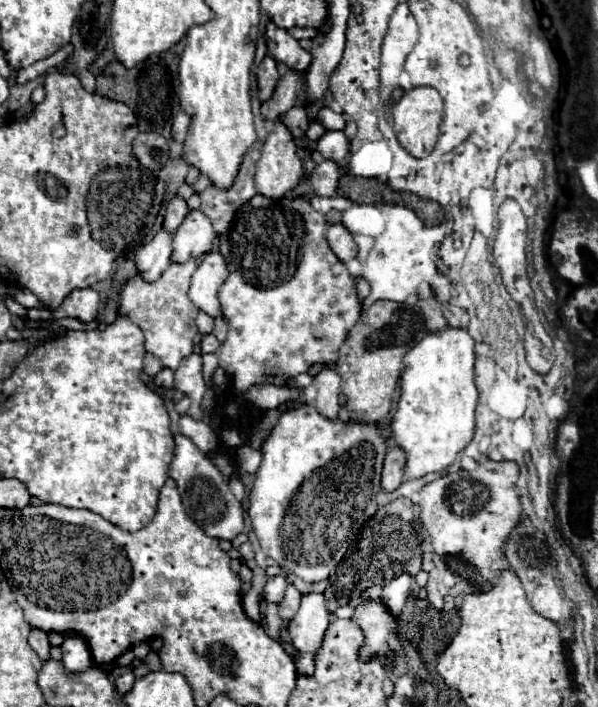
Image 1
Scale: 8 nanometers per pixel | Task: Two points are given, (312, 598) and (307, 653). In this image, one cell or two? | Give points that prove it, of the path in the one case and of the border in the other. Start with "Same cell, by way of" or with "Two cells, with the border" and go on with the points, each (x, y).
Same cell, by way of (306, 626)

